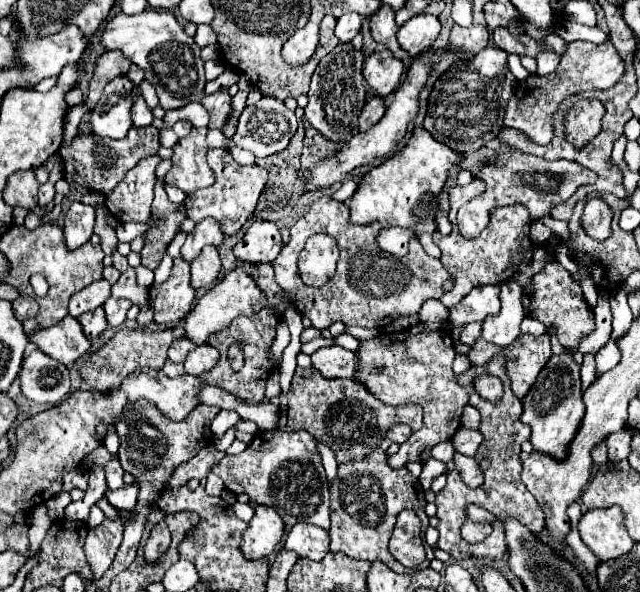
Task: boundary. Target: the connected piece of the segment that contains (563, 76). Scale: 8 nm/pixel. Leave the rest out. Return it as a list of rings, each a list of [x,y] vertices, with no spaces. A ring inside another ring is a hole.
[[[588,41],[570,43],[556,71],[546,77],[528,75],[526,79],[516,83],[512,99],[506,105],[504,127],[524,133],[536,145],[548,145],[554,135],[554,127],[548,125],[548,115],[556,111],[564,97],[590,89],[608,89],[612,87],[612,83],[616,83],[616,79],[620,79],[620,75],[624,75],[624,61],[616,55],[616,49],[610,41],[604,41],[600,45]]]

